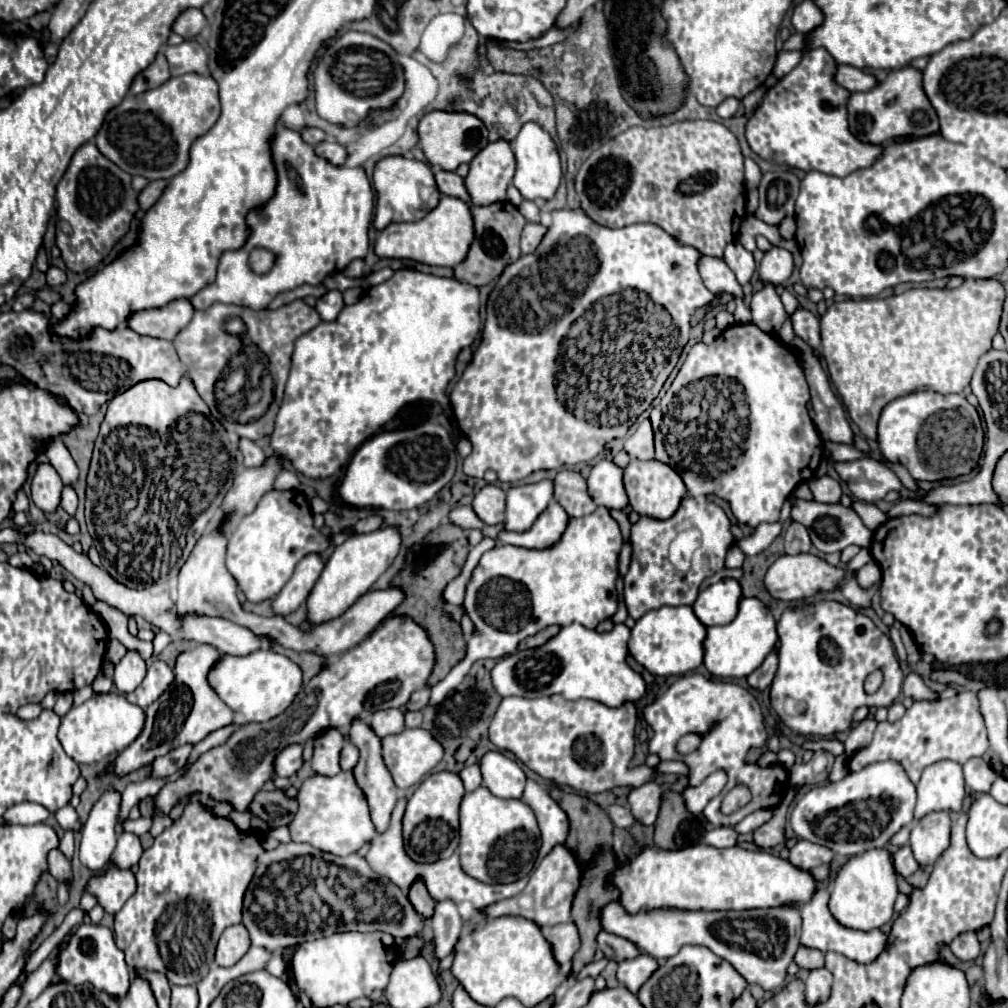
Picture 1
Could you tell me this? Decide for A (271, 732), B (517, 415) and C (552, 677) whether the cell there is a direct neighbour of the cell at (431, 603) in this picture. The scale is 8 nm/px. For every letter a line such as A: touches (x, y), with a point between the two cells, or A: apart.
A: touches (427, 634)
B: apart
C: apart

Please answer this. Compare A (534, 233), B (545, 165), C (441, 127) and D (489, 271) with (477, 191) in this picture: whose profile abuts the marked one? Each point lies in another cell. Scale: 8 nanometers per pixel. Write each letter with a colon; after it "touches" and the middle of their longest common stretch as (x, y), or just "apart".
A: apart
B: touches (514, 161)
C: touches (478, 152)
D: touches (488, 204)

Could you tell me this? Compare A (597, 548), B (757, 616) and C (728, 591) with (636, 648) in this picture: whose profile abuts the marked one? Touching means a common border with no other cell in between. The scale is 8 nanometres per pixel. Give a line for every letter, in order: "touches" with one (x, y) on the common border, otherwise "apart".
A: apart
B: touches (702, 647)
C: touches (697, 617)

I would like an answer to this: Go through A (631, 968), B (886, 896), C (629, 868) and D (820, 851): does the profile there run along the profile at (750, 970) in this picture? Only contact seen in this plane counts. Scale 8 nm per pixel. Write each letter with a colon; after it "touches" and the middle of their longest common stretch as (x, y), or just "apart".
A: touches (651, 956)
B: apart
C: touches (701, 910)
D: apart

